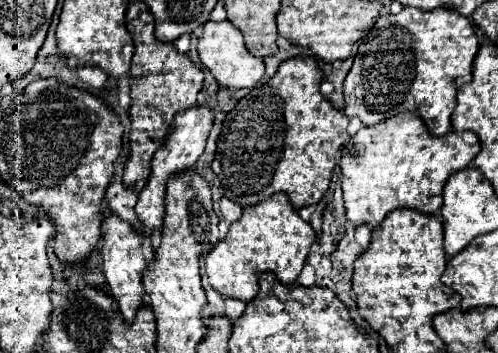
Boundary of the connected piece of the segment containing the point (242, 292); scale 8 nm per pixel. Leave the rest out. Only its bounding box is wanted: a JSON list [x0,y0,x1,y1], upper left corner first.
[205,192,315,302]

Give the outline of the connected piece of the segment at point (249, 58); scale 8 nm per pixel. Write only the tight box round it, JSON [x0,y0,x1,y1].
[199,22,265,88]

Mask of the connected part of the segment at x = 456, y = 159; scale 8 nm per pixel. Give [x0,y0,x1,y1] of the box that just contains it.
[339,112,481,228]

